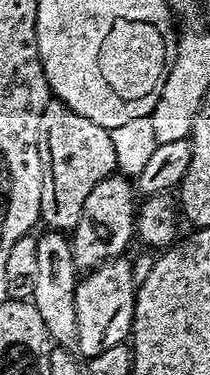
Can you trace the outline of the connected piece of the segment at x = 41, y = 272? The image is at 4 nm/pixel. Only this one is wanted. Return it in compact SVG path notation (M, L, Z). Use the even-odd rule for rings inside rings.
M47 231L45 233L44 237L40 236L37 240L37 279L33 287L33 303L37 311L41 311L41 319L45 319L45 327L49 331L52 342L58 348L78 354L75 256L66 232Z

